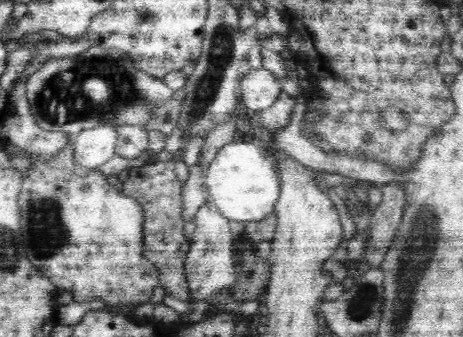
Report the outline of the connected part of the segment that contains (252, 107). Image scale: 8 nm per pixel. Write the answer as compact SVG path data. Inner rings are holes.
M265 68L251 69L240 80L238 96L252 115L269 108L277 100L282 85L283 81L277 79L275 73Z

